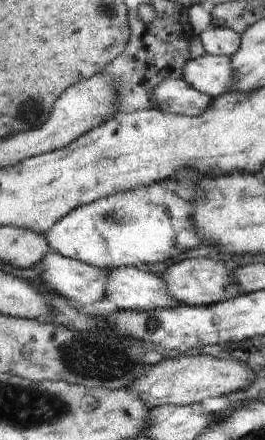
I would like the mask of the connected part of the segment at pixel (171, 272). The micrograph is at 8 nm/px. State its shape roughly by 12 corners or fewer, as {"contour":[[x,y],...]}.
{"contour":[[205,257],[159,276],[177,304],[208,305],[239,294],[231,264]]}

